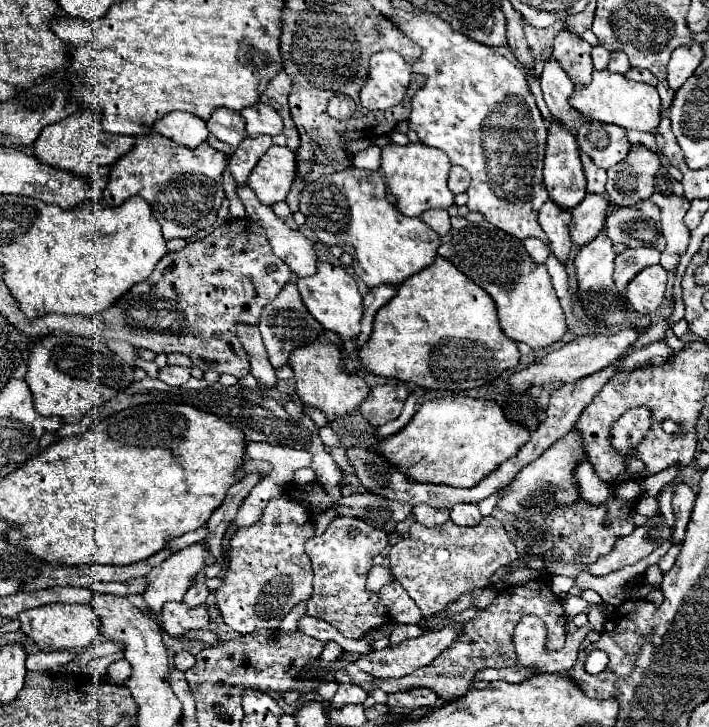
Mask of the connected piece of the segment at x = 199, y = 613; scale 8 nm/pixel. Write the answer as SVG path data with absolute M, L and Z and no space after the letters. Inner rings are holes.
M183 602L165 604L161 610L161 632L169 638L185 638L189 630L207 628L209 626L209 612L207 606L199 606L195 610L187 608Z

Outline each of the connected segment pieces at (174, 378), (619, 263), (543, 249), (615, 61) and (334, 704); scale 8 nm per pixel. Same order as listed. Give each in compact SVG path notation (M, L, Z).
M165 366L165 368L159 368L157 378L169 386L181 386L187 378L191 378L191 374L189 374L189 368L183 368L183 366Z
M627 248L615 258L615 286L625 296L627 284L647 266L659 264L659 252L655 248Z
M527 238L525 242L525 250L529 252L529 256L535 260L535 262L545 262L547 260L547 256L549 256L549 246L545 244L545 242L541 242L541 240L537 240L537 238Z
M611 52L611 62L609 62L609 66L607 66L611 72L621 72L621 74L625 74L631 66L629 66L629 60L627 60L627 56L623 54L623 52Z
M339 684L337 694L329 702L329 708L331 710L337 710L337 708L343 708L345 704L363 704L365 698L367 698L367 692L363 692L363 688Z

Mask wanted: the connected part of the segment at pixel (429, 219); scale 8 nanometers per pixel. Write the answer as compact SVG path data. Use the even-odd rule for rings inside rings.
M431 208L431 210L423 212L421 220L423 220L425 224L429 224L439 236L447 236L447 234L451 232L451 222L449 222L447 210L439 210L439 208L433 210L433 208Z

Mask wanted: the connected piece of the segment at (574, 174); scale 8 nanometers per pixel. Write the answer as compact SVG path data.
M555 120L551 122L551 130L547 136L543 184L549 192L549 200L555 200L555 204L559 204L559 208L563 208L563 210L575 208L587 194L587 184L585 184L585 174L583 174L583 166L581 166L581 158L579 158L577 140L561 124L555 124Z

